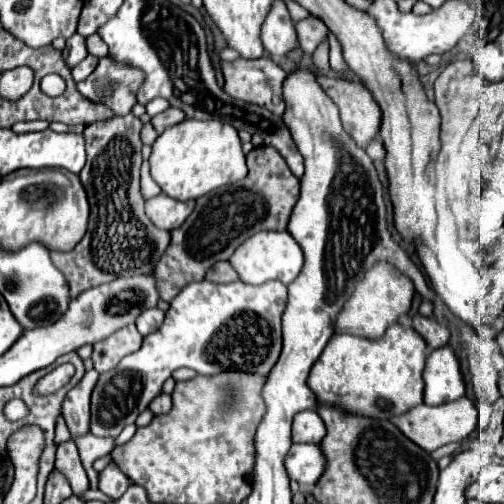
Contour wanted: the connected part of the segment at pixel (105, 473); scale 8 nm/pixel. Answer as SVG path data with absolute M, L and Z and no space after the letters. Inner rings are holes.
M110 462L102 472L100 472L100 484L98 488L112 500L120 498L130 486L128 476L124 476L124 472L116 466L116 462Z

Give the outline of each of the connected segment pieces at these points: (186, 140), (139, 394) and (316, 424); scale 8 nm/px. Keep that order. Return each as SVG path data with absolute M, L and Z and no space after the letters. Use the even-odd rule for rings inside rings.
M192 120L166 128L152 144L150 174L164 194L176 200L196 200L210 190L238 182L248 174L238 130L220 120Z
M208 280L186 284L186 288L182 288L182 290L178 292L178 296L174 296L174 300L170 302L170 308L168 308L168 312L166 312L166 318L164 318L162 326L160 326L154 334L144 336L144 342L142 342L140 350L138 350L138 352L132 352L130 356L124 356L124 358L120 360L120 364L118 364L116 368L112 368L110 372L100 374L98 384L94 386L94 392L92 392L92 406L90 406L90 432L96 434L96 436L110 436L110 438L116 438L116 436L122 432L122 428L128 426L128 424L134 424L136 416L148 408L150 400L156 398L156 396L162 392L162 384L172 376L172 372L178 370L178 368L184 368L184 366L196 370L198 374L206 374L206 376L210 376L210 374L220 374L220 372L224 372L224 370L242 370L242 372L256 372L256 374L266 376L266 374L272 370L272 366L276 364L276 360L278 360L278 356L280 356L280 350L282 350L280 316L282 316L284 308L286 308L286 286L284 286L280 280L270 280L270 282L260 284L260 286L250 286L250 284L240 282L240 280L238 280L238 282L230 282L230 284L214 284L214 282L208 282Z
M302 410L294 416L292 442L320 444L324 434L326 434L326 428L324 428L324 422L320 420L316 410Z

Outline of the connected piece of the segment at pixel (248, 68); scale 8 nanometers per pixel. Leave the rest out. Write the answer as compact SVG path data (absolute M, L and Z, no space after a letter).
M262 56L258 60L238 58L234 62L222 62L222 74L224 74L224 80L226 80L226 84L224 84L226 94L230 94L230 96L234 96L238 100L262 106L262 108L274 112L276 116L284 114L282 82L286 78L286 72L278 64L274 64L268 56Z

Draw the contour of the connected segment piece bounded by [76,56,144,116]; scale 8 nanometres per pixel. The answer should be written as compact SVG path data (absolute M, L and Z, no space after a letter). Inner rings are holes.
M104 56L98 60L94 72L76 86L78 92L88 100L102 102L122 116L128 114L138 102L136 92L142 80L144 76L138 72L138 68L130 68L130 64L114 64L110 56Z

